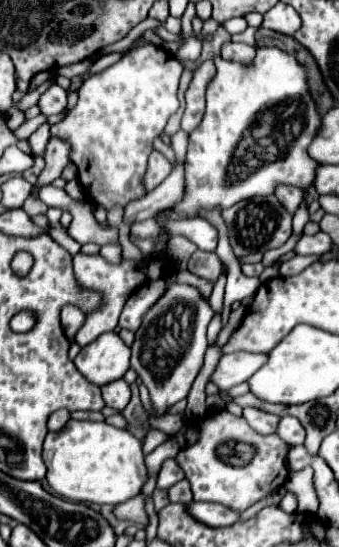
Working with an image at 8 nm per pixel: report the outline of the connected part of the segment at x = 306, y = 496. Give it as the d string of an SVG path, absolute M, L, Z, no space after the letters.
M305 467L299 473L289 473L285 489L297 495L297 501L299 501L297 511L301 511L301 513L317 513L319 501L317 501L315 489L313 489L313 469L311 467Z

